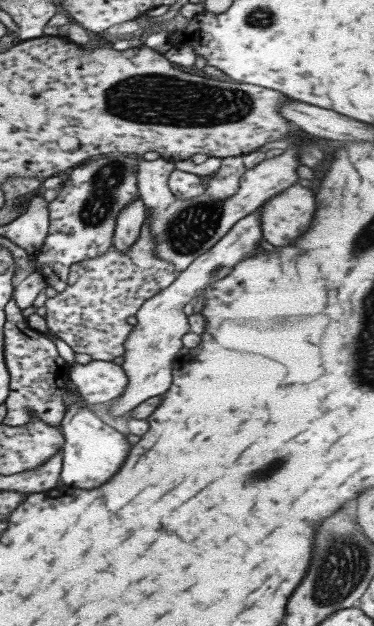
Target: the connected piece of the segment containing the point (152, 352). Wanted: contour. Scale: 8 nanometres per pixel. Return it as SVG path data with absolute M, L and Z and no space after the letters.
M260 210L246 214L239 219L209 250L194 258L189 266L179 271L175 280L160 290L155 296L143 301L134 314L136 318L132 331L124 342L123 363L121 368L127 377L127 386L120 394L121 397L111 404L108 409L113 417L121 417L135 409L140 402L147 398L160 396L169 388L172 381L172 370L179 360L182 360L179 350L183 348L181 337L188 332L187 316L183 313L183 306L199 296L202 292L220 278L225 278L240 260L249 258L259 248L261 225Z

